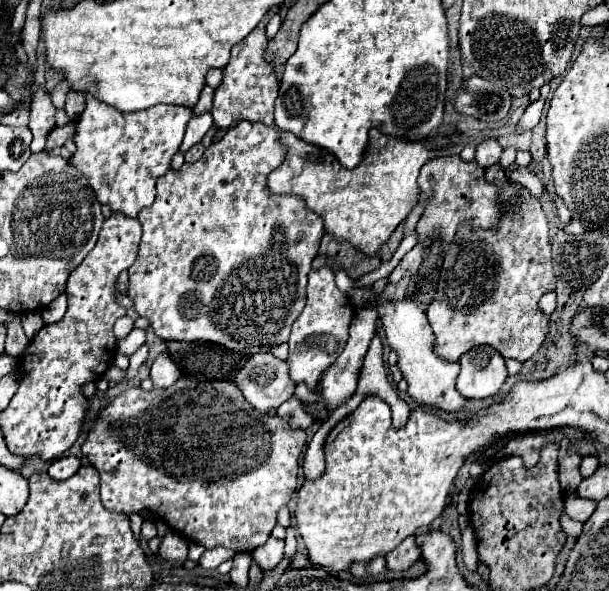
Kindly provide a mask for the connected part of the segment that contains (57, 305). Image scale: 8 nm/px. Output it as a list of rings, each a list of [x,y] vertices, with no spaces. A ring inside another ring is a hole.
[[[61,293],[55,301],[51,301],[47,307],[41,309],[43,321],[45,323],[57,323],[65,315],[65,307],[67,307],[67,297],[65,297],[65,293]]]

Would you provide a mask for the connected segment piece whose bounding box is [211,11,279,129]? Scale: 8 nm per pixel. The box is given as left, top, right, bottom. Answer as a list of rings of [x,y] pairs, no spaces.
[[[277,11],[267,13],[267,17],[261,21],[261,25],[249,33],[241,43],[237,43],[231,51],[231,61],[223,69],[223,83],[215,89],[215,101],[213,101],[213,123],[219,129],[229,129],[231,123],[239,123],[243,119],[249,121],[261,121],[265,125],[273,125],[273,101],[277,97],[277,77],[273,73],[273,67],[263,59],[263,49],[267,45],[265,37],[265,25]]]

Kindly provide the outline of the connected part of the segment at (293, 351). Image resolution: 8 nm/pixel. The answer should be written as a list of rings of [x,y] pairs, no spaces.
[[[329,265],[319,269],[311,269],[309,285],[307,285],[307,305],[303,313],[295,319],[291,337],[289,337],[289,375],[295,383],[307,383],[311,389],[317,387],[321,373],[335,363],[341,355],[347,339],[349,325],[353,319],[353,303],[345,293],[341,293],[335,285],[335,271]]]

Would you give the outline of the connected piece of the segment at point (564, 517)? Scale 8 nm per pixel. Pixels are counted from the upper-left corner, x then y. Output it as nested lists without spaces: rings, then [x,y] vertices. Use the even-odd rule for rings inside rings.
[[[565,511],[561,513],[561,525],[563,525],[563,531],[569,535],[569,537],[573,537],[573,539],[577,539],[579,535],[581,535],[581,529],[583,529],[583,523],[577,523],[577,521],[573,521]]]

